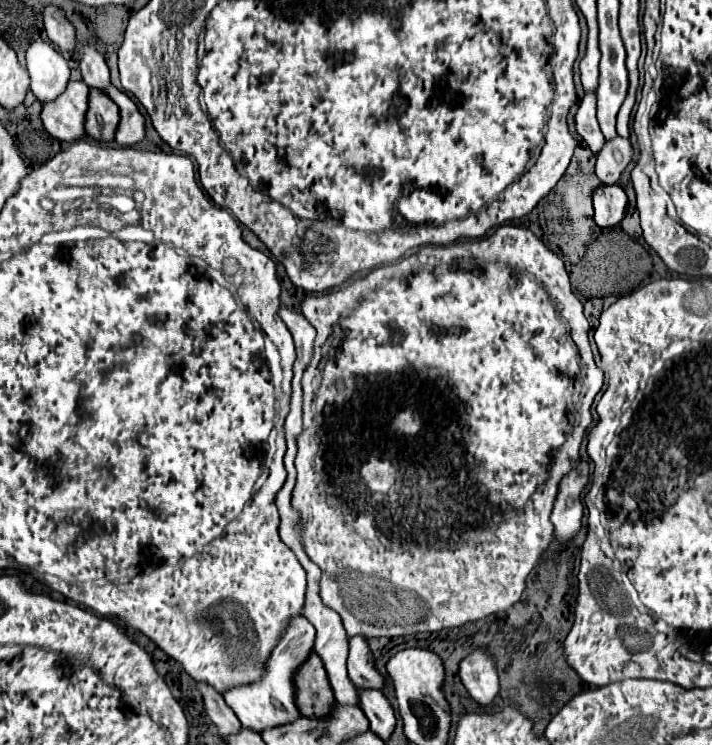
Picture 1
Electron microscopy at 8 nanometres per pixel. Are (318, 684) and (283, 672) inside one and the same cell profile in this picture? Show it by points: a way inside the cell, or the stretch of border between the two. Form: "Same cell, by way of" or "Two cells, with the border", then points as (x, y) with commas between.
Two cells, with the border (299, 713), (294, 699), (294, 673), (297, 673), (301, 664), (309, 659), (309, 654), (313, 651)

